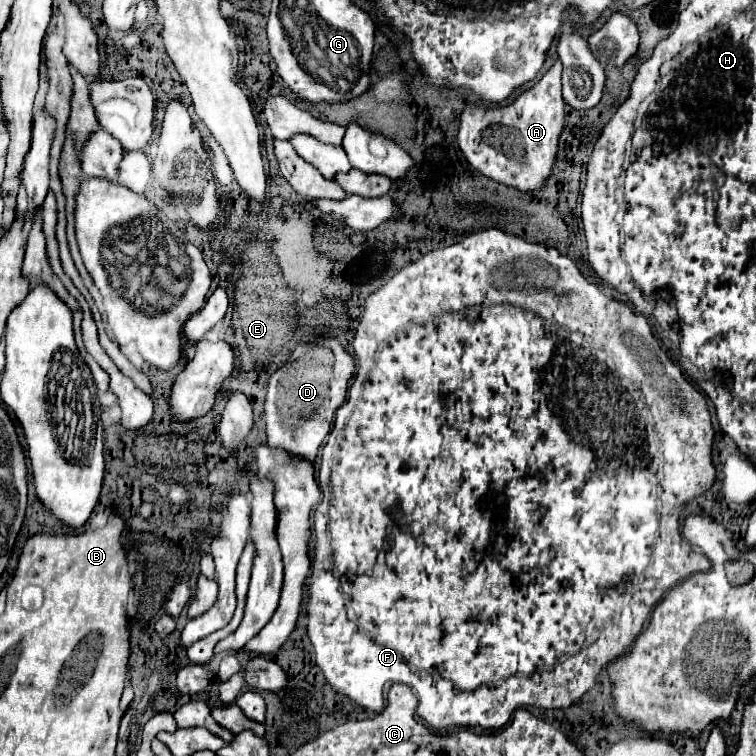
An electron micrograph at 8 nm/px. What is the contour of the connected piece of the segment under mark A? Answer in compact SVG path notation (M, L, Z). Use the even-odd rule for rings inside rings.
M557 60L537 86L521 92L511 106L479 108L475 104L467 104L461 114L457 144L477 172L527 194L545 186L557 158L559 134L565 124L562 69L562 63Z

